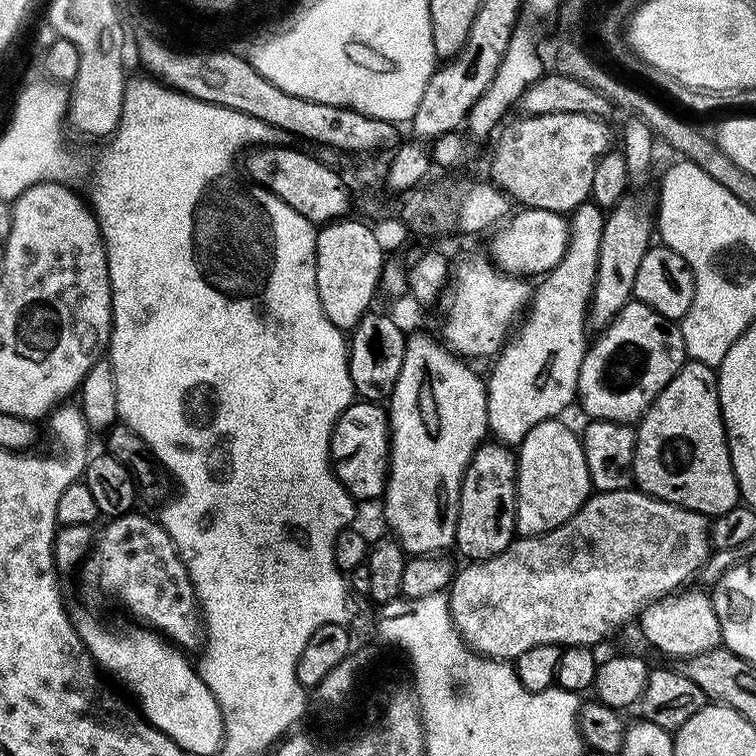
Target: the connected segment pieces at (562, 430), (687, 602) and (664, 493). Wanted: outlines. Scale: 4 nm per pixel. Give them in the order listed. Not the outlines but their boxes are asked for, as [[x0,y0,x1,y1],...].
[[516,418,594,537],[638,590,722,658],[632,360,741,518]]

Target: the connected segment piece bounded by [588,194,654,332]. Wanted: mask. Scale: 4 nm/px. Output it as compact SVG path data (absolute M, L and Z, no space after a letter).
M626 194L605 215L602 239L598 250L598 270L595 272L595 284L592 291L592 302L589 305L589 329L594 332L603 331L616 316L622 306L628 304L633 297L635 275L638 274L639 263L652 246L650 238L654 236L654 218L647 204Z

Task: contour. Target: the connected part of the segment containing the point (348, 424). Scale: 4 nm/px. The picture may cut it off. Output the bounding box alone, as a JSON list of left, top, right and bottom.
[328,399,388,501]

